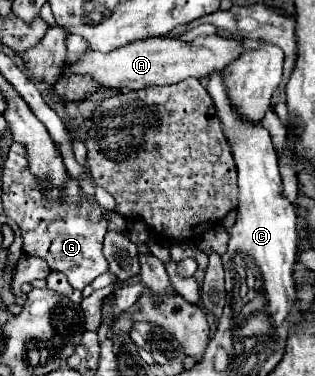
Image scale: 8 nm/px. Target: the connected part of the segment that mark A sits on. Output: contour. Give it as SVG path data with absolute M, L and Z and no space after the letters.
M199 36L191 42L183 42L179 38L147 38L143 42L133 42L131 46L123 46L111 54L99 54L99 52L87 52L81 56L71 70L75 74L91 74L95 82L99 82L103 88L149 88L149 86L163 86L163 84L177 84L185 78L209 78L211 74L221 72L225 66L229 66L233 60L237 60L243 54L241 42L233 38L221 38L221 36Z

